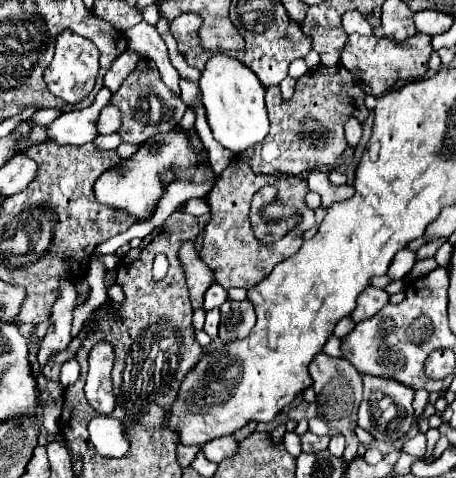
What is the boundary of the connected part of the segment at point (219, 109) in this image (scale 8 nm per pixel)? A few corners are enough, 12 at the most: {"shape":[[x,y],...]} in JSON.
{"shape":[[221,52],[199,88],[215,140],[233,154],[267,136],[265,88]]}

